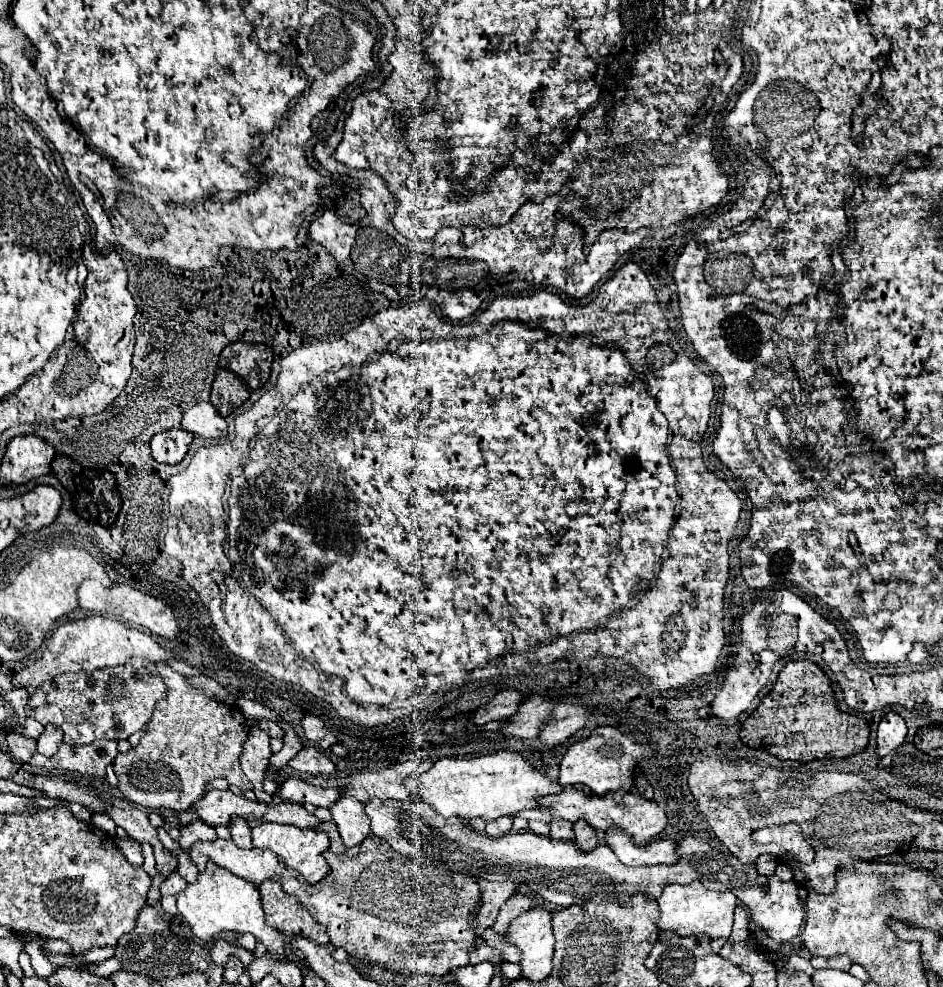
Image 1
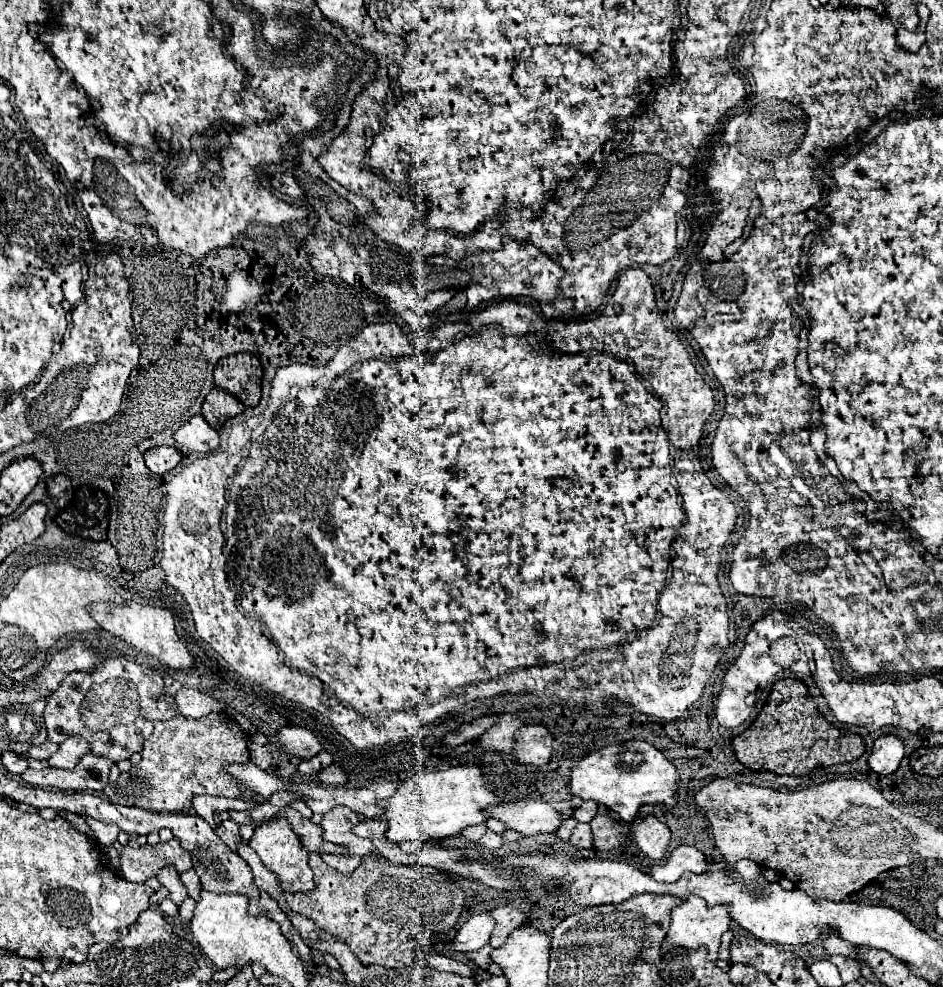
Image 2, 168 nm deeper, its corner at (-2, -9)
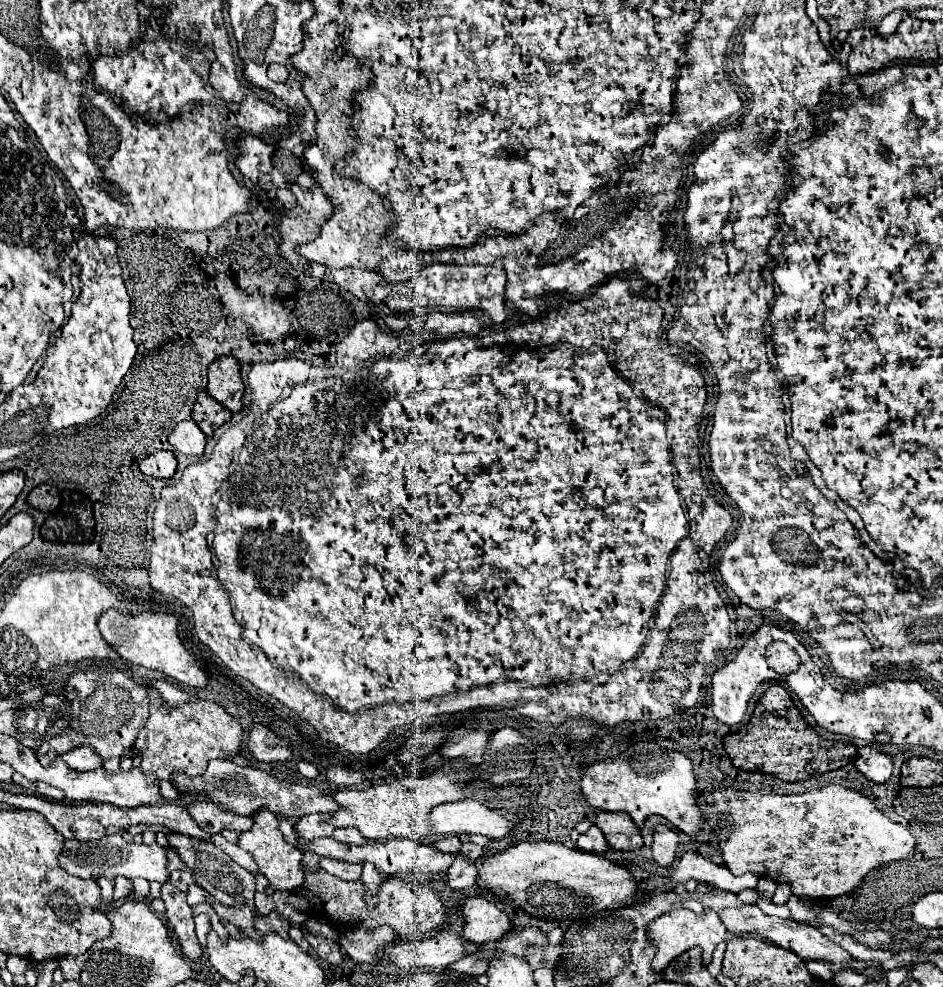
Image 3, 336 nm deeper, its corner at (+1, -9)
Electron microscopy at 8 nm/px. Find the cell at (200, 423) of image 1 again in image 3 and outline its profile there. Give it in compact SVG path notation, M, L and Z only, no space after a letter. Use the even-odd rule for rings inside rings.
M193 419L181 421L169 435L169 443L173 449L185 453L185 455L203 455L207 437L203 435L203 431L197 427L197 423L193 423Z

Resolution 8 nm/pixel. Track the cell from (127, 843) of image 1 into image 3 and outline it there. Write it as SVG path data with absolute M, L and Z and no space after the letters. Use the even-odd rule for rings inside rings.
M121 833L115 835L105 835L99 841L65 841L61 853L59 853L59 867L67 871L69 875L81 877L81 879L115 879L117 875L125 879L137 879L143 877L149 883L167 881L167 849L159 847L157 843L153 845L143 845L143 843L127 843Z

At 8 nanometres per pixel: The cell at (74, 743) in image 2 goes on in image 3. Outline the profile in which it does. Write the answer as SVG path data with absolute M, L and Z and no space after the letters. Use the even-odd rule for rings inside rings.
M79 747L75 751L69 751L69 753L61 755L61 757L75 771L93 771L93 769L103 767L103 759L91 747Z

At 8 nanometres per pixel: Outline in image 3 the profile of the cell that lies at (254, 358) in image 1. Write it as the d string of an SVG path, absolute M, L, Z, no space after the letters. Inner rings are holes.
M219 357L209 367L207 393L233 413L237 413L243 407L243 381L239 369L241 367L235 357Z

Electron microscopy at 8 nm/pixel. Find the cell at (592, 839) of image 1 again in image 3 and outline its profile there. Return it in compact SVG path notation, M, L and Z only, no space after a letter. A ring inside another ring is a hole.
M599 813L595 825L609 839L609 845L617 851L633 851L643 847L643 837L627 813Z

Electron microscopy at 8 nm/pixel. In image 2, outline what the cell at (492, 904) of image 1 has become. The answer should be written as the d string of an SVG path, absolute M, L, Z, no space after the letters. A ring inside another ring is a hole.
M478 913L472 915L456 933L456 937L452 939L452 947L456 951L462 953L470 953L470 951L478 951L480 947L484 947L490 941L490 935L494 931L496 923L492 919L492 915L486 913Z

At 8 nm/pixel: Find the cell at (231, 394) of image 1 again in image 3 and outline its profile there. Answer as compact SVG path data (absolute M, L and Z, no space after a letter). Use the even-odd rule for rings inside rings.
M201 391L193 405L191 419L199 425L199 429L207 437L211 437L217 427L221 427L223 423L227 423L231 419L231 411L227 411L221 403L217 403L207 391Z

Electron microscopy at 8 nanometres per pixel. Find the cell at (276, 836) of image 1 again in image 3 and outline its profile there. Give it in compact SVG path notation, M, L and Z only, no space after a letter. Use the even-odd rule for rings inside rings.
M259 809L257 813L253 813L253 827L245 833L239 835L239 847L245 849L257 863L259 871L269 879L269 889L271 891L289 891L295 889L303 883L303 871L299 871L301 867L301 857L303 853L293 849L291 845L287 845L287 841L283 839L283 833L279 831L279 819L275 813L267 811L267 809Z

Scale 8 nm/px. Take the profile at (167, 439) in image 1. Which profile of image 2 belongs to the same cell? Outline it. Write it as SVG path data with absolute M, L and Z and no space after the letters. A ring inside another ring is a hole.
M152 447L144 453L144 459L152 473L166 473L182 461L182 451L176 447Z

